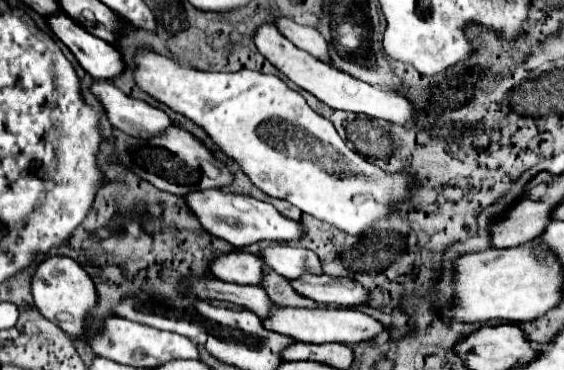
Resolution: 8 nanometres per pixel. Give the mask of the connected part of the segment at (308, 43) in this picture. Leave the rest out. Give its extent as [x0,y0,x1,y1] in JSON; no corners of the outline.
[277,20,337,68]

